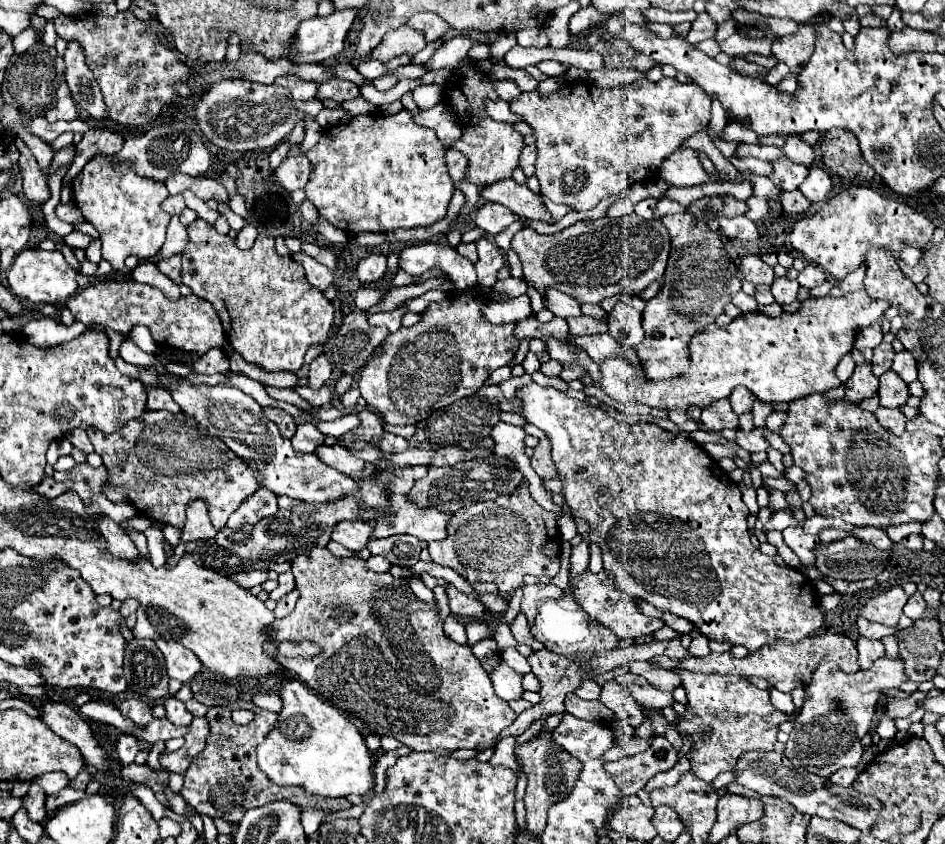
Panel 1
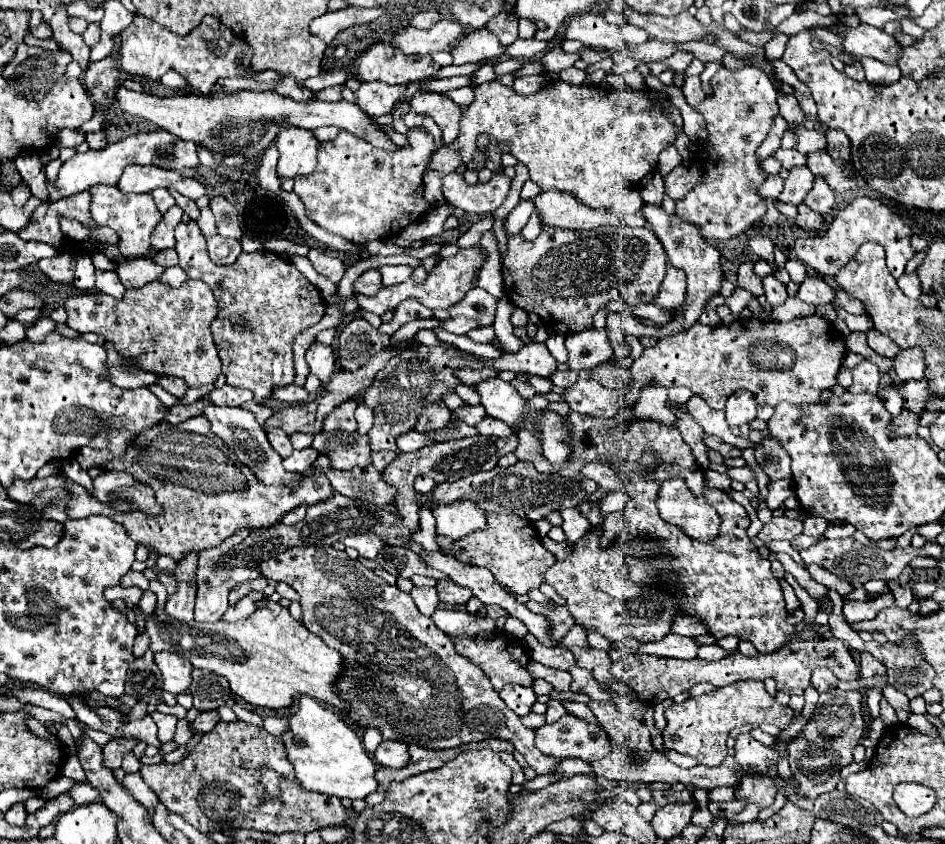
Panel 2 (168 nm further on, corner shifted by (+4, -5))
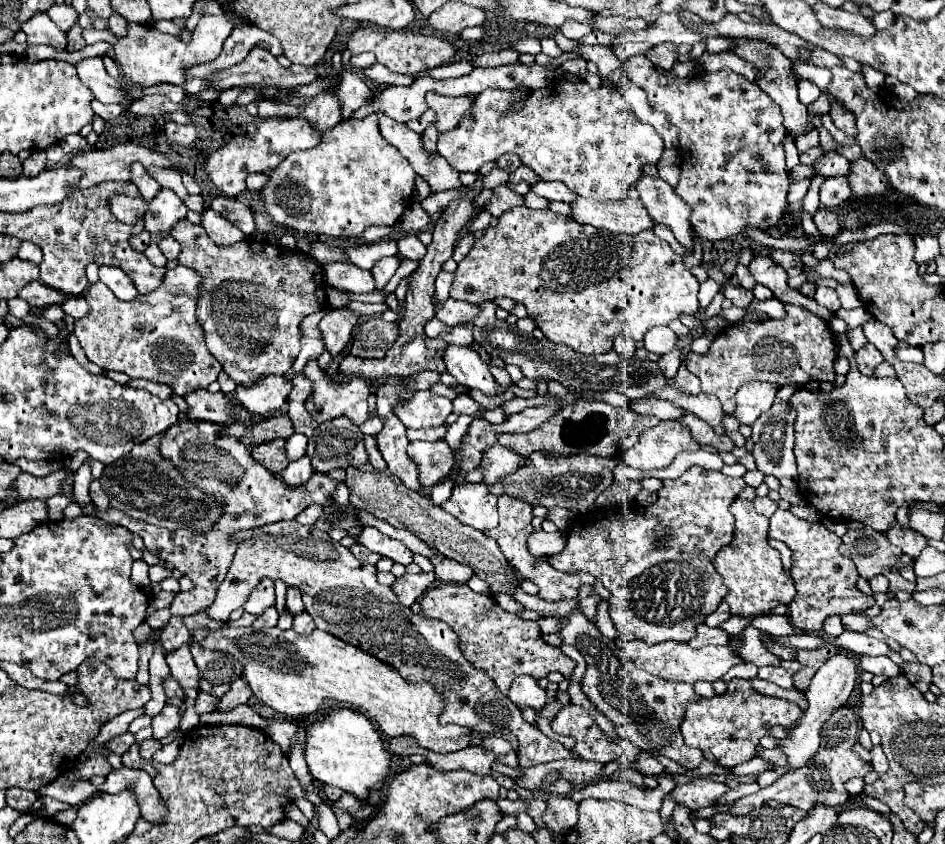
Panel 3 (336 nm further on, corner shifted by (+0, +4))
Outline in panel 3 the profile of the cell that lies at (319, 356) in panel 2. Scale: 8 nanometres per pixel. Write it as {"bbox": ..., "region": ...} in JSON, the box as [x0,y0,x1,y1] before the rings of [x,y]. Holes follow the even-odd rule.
{"bbox":[319,308,361,356],"region":[[[335,308],[325,314],[319,322],[319,330],[323,334],[325,350],[331,356],[339,356],[347,344],[353,340],[353,328],[361,322],[361,314],[349,308]]]}

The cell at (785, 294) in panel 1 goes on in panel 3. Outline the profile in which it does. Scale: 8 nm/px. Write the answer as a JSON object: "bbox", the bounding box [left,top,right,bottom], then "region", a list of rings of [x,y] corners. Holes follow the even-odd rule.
{"bbox":[747,254,831,322],"region":[[[755,254],[753,260],[751,260],[751,264],[749,264],[747,268],[749,268],[749,272],[753,274],[753,278],[755,278],[759,284],[763,284],[763,286],[767,286],[767,288],[773,290],[773,294],[775,294],[777,300],[787,302],[787,304],[803,306],[803,308],[811,310],[813,314],[825,318],[827,322],[831,320],[831,312],[829,312],[827,308],[819,306],[815,300],[811,300],[811,298],[803,296],[801,292],[791,290],[791,288],[787,286],[787,272],[785,272],[779,264],[775,264],[769,256]]]}

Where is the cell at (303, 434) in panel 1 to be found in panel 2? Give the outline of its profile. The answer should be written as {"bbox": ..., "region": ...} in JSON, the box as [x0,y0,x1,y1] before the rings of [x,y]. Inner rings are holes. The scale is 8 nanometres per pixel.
{"bbox":[283,447,317,473],"region":[[[305,447],[305,449],[295,449],[293,453],[291,453],[291,457],[287,457],[285,461],[283,461],[283,467],[287,469],[287,471],[297,471],[297,473],[305,473],[305,471],[309,471],[309,467],[313,465],[313,461],[317,459],[317,449],[313,449],[313,447]]]}

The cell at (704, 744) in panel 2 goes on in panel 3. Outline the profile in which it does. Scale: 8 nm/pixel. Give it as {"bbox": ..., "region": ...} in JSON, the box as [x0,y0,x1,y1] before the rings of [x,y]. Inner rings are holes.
{"bbox":[681,678,801,768],"region":[[[735,678],[729,682],[727,694],[713,696],[711,700],[703,700],[699,704],[689,704],[685,720],[681,724],[681,732],[685,744],[701,748],[705,754],[711,754],[721,766],[733,768],[735,764],[747,762],[757,756],[755,748],[759,746],[759,740],[769,734],[769,728],[793,728],[799,718],[801,708],[795,702],[759,694],[751,688],[749,680]]]}

